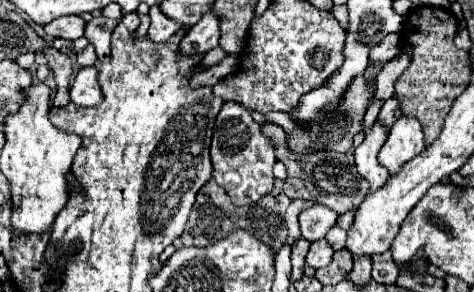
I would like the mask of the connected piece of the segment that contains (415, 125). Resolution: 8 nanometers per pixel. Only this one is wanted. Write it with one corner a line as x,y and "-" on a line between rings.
400,117
382,145
378,159
388,169
390,175
396,175
404,163
414,159
424,151
424,133
420,121
414,117

